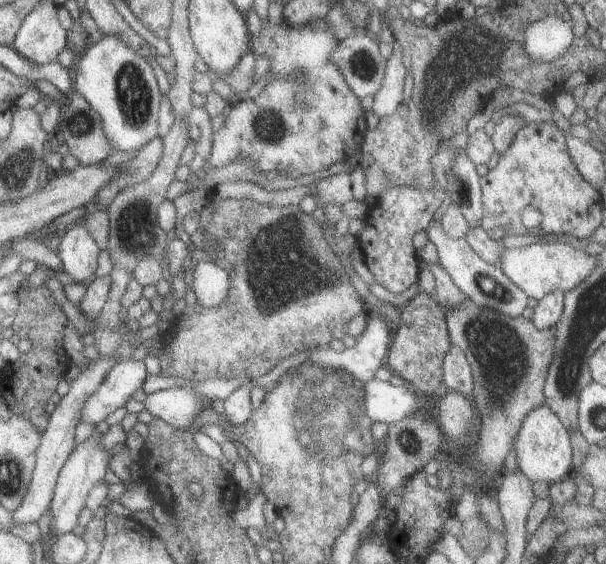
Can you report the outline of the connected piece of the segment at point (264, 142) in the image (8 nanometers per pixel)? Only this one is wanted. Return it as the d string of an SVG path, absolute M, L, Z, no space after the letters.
M315 18L301 25L278 24L264 21L256 35L249 35L248 50L256 57L266 57L268 70L264 73L268 81L264 89L254 97L228 105L222 126L212 133L211 149L205 168L214 167L221 174L227 174L236 162L248 160L262 173L298 170L302 175L310 175L326 170L330 165L346 161L359 151L364 133L371 122L363 111L360 101L350 92L338 67L329 62L330 53L338 41L330 32L324 18Z

